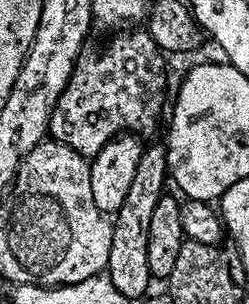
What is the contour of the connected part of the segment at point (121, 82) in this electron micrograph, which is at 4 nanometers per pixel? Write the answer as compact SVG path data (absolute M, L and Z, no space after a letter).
M140 26L133 28L136 28L133 32L117 31L113 35L117 36L101 52L85 51L76 61L64 93L52 108L52 116L48 120L51 139L70 146L85 158L97 156L102 146L106 146L106 142L110 142L125 130L147 138L155 130L156 119L164 108L164 83L168 80L164 73L165 53L155 44L147 30Z

